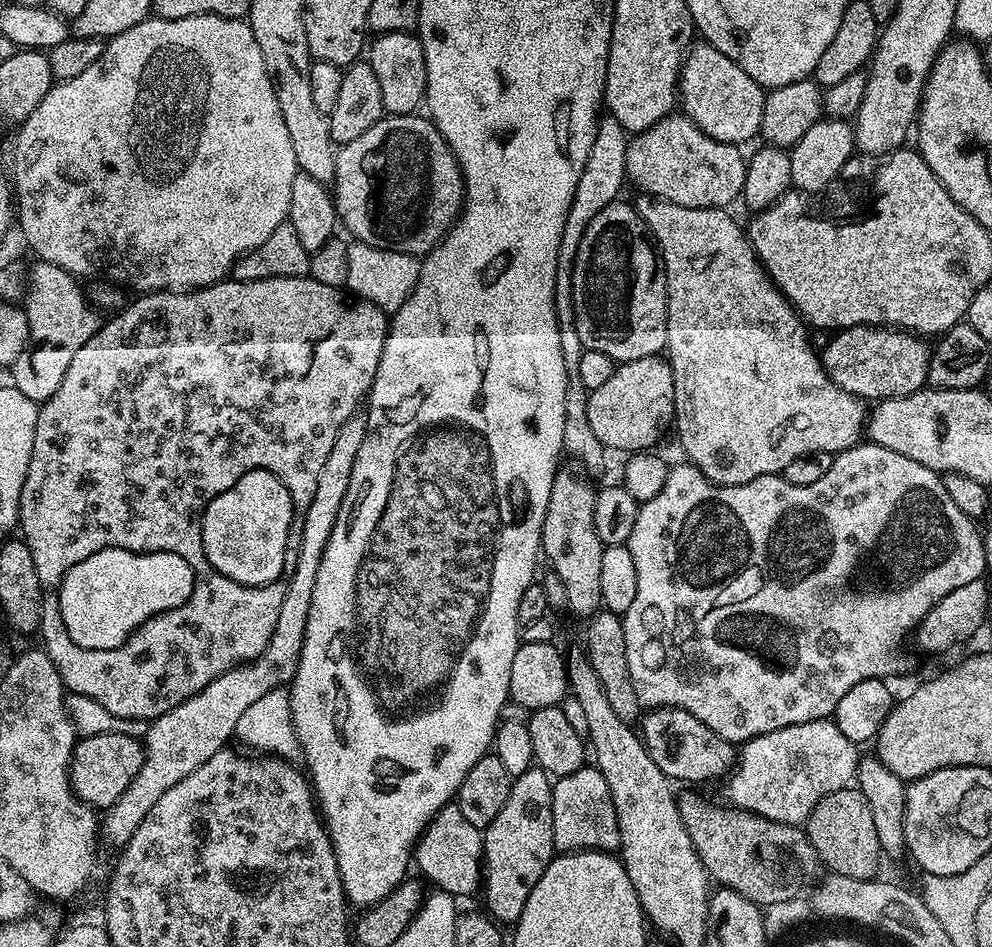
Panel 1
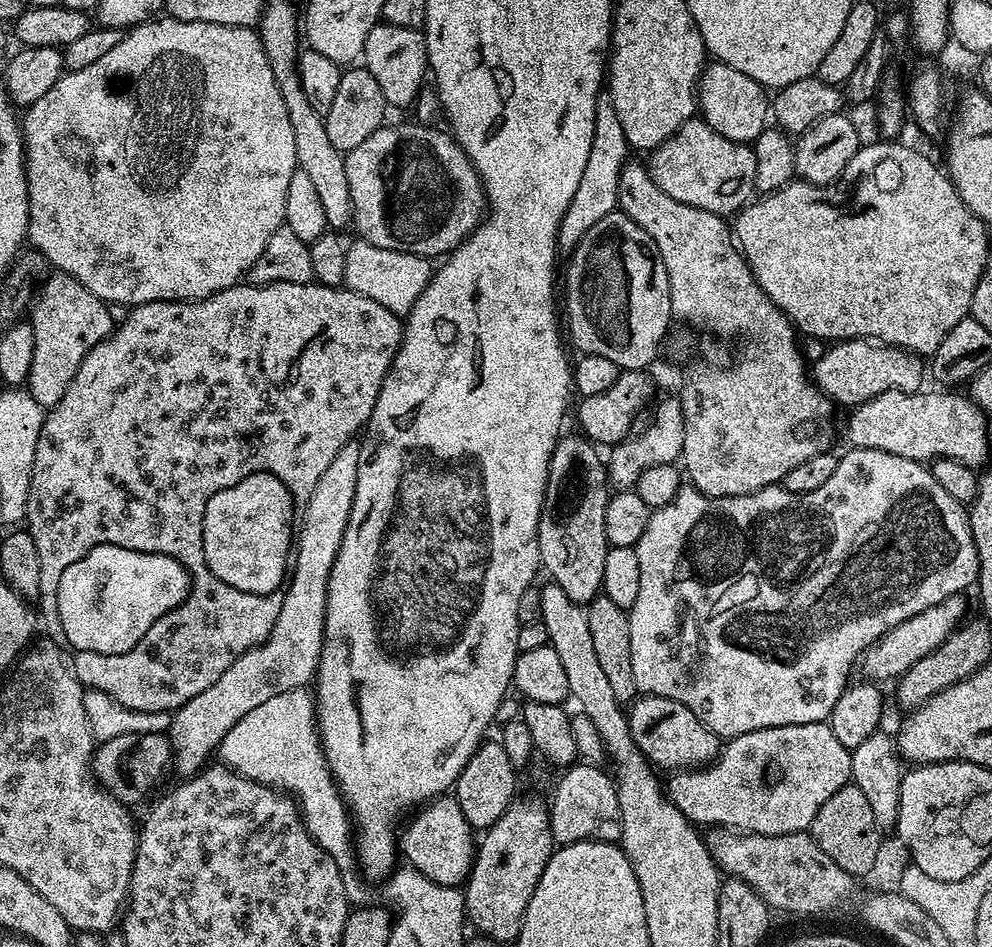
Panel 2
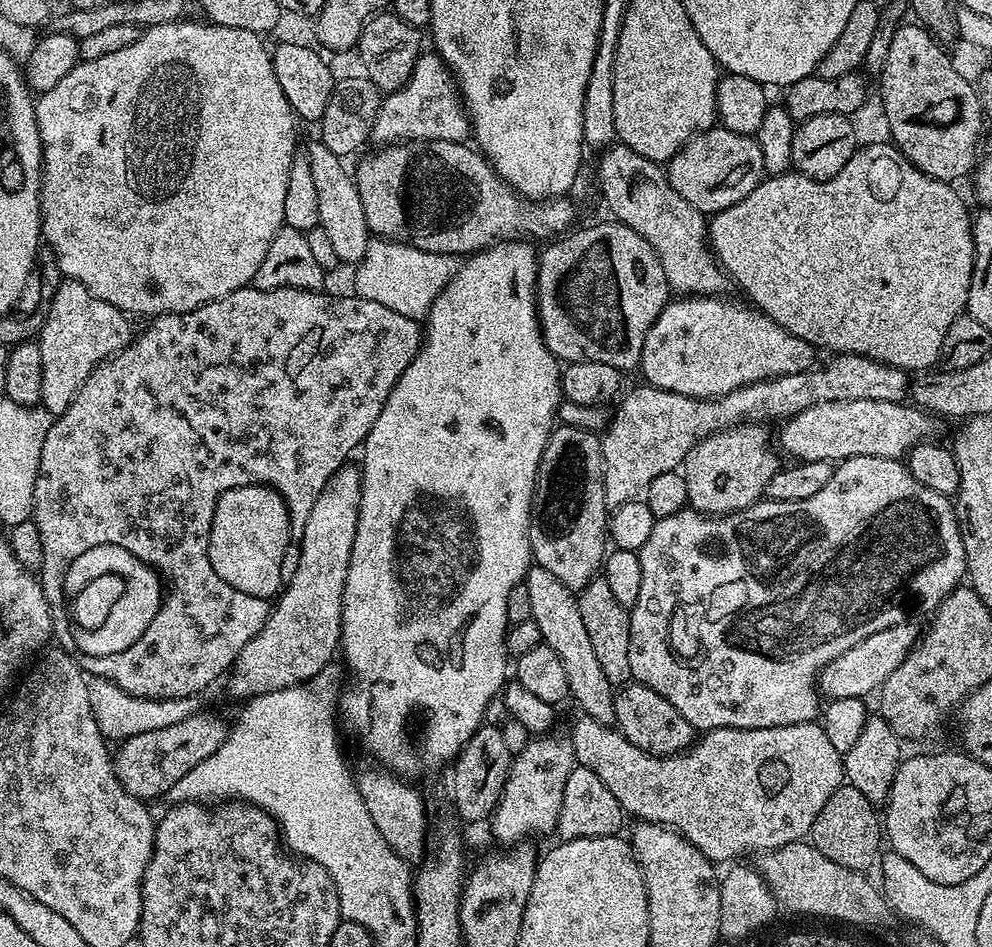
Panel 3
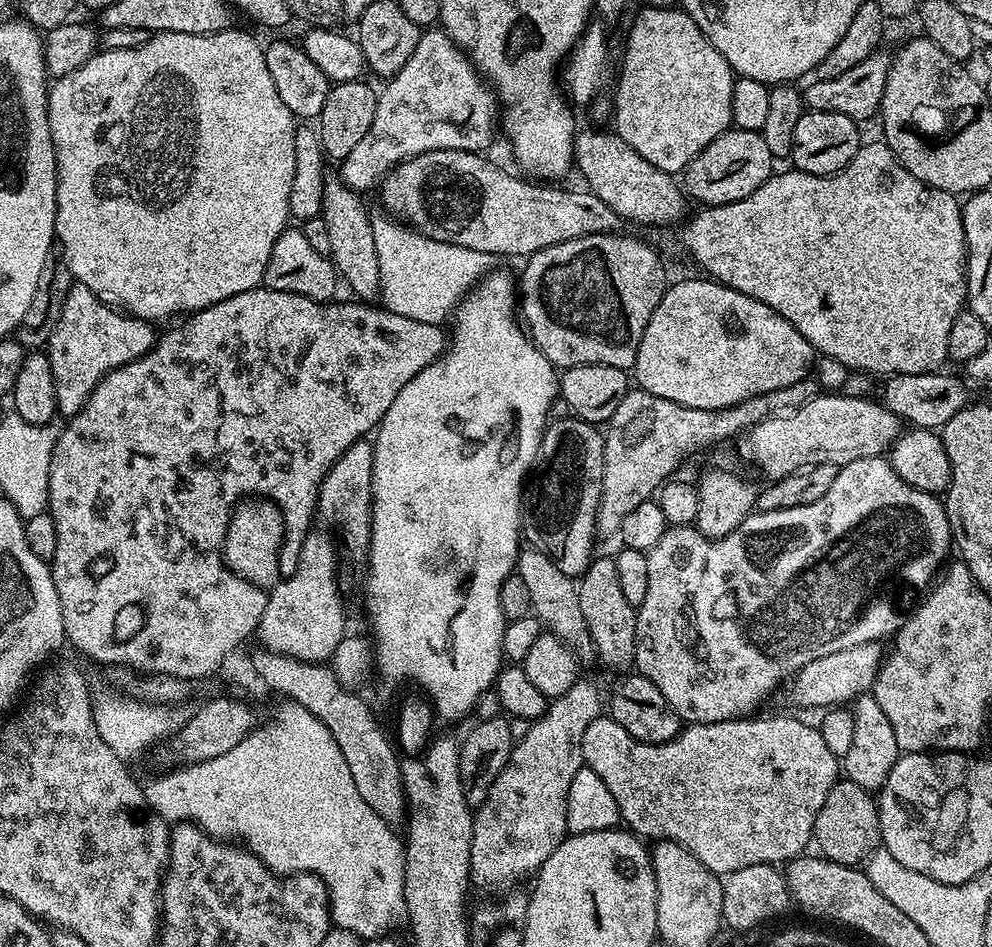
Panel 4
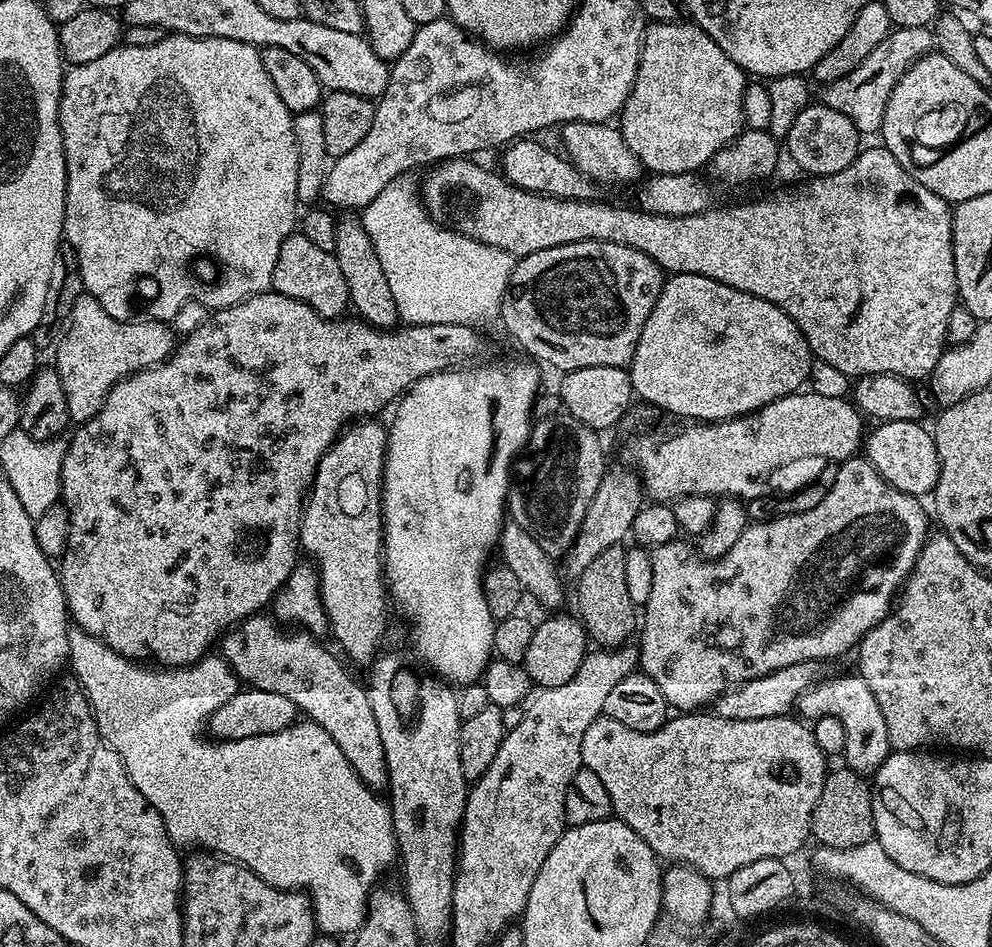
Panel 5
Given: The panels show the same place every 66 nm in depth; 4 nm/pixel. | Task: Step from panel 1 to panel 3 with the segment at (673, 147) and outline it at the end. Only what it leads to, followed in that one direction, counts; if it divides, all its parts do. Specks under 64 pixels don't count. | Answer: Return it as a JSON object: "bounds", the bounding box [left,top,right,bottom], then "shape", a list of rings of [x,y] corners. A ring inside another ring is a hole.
{"bounds":[666,126,766,214],"shape":[[[713,126],[707,132],[693,136],[678,155],[667,161],[666,171],[670,186],[678,190],[678,194],[682,194],[682,198],[686,198],[690,206],[705,214],[715,214],[734,206],[734,202],[742,202],[742,198],[746,198],[746,194],[760,185],[760,181],[766,176],[762,146],[758,146],[755,135],[738,134],[723,126]]]}

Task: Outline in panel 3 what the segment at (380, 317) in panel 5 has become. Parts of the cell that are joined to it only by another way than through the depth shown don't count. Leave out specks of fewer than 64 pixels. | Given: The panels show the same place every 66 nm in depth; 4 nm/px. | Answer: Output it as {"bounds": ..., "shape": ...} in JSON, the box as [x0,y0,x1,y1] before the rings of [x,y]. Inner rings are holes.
{"bounds":[306,142,370,266],"shape":[[[313,142],[306,149],[308,165],[314,173],[314,182],[318,193],[318,218],[320,227],[326,230],[330,243],[334,246],[334,254],[338,254],[340,264],[355,266],[366,254],[370,243],[370,233],[366,222],[366,213],[362,210],[362,198],[358,195],[358,186],[350,168],[338,154],[326,150],[326,146]]]}

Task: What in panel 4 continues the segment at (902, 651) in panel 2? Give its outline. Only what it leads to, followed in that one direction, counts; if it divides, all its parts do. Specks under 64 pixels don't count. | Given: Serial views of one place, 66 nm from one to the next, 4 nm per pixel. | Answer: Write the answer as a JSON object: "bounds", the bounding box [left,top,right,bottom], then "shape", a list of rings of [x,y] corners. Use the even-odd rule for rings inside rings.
{"bounds":[787,640,882,710],"shape":[[[871,640],[858,646],[850,646],[846,650],[834,650],[834,654],[825,654],[822,658],[814,658],[806,662],[806,666],[802,666],[802,670],[795,672],[791,680],[787,681],[789,702],[797,704],[800,708],[827,710],[833,706],[842,706],[847,702],[855,701],[857,696],[865,695],[876,681],[876,675],[882,663],[882,648],[880,652],[880,647],[877,641]]]}

